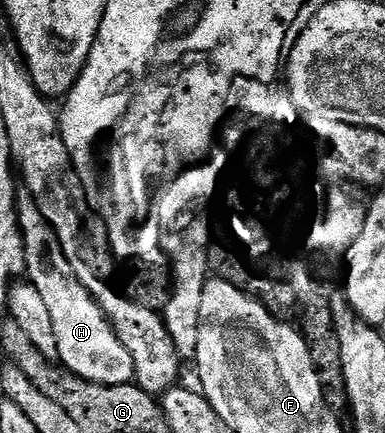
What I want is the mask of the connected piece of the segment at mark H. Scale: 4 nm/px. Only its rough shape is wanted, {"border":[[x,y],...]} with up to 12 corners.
{"border":[[18,193],[24,273],[43,296],[56,357],[98,388],[133,362],[77,282],[33,197]]}

